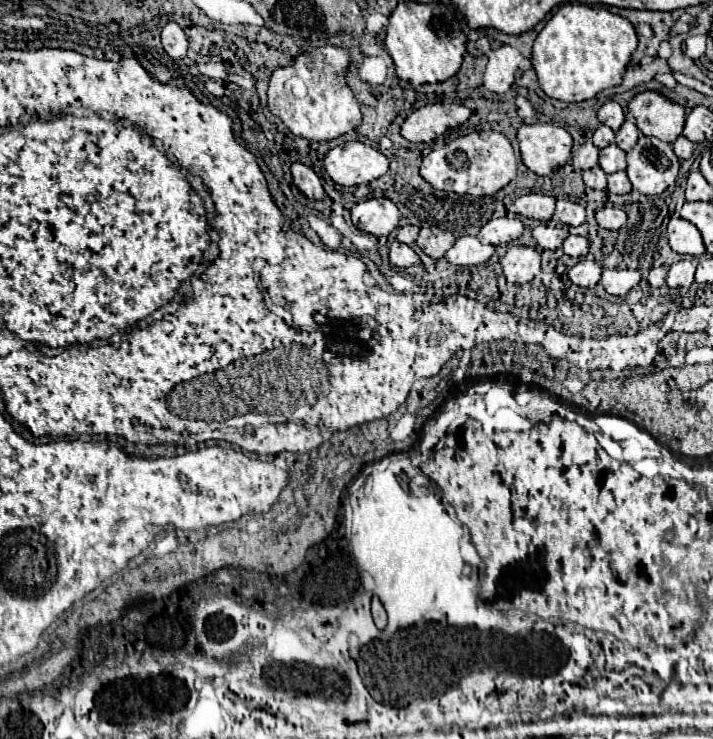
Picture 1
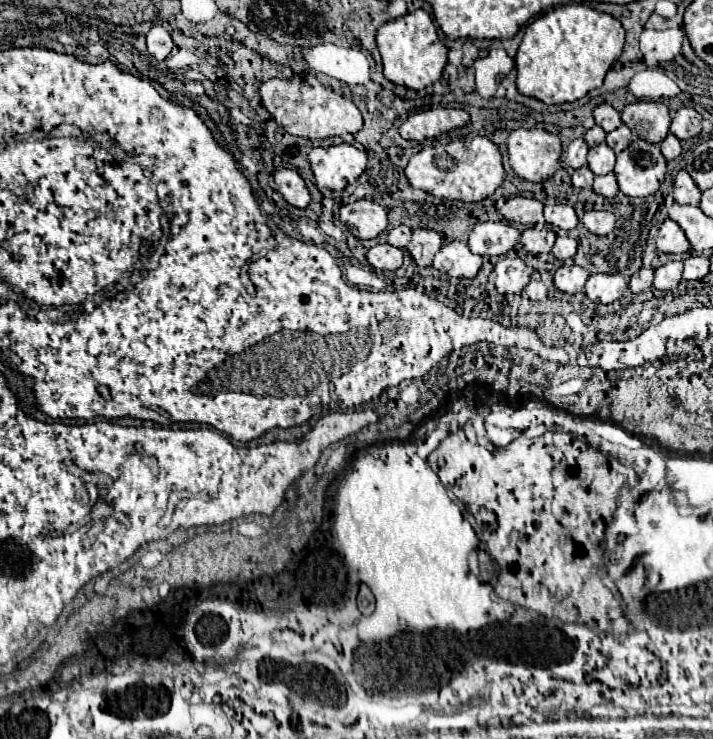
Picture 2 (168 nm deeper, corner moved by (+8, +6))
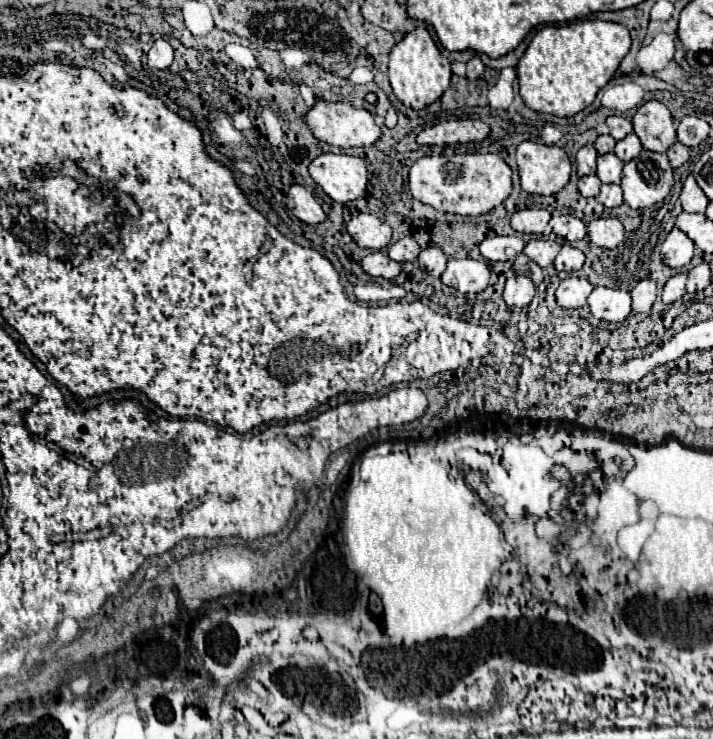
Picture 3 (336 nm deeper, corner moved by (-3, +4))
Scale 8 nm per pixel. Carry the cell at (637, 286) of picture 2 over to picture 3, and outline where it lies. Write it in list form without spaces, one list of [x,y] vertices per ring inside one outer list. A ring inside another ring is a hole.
[[[641,279],[637,283],[637,287],[631,291],[631,297],[633,297],[633,313],[647,313],[657,297],[657,283],[653,279]]]

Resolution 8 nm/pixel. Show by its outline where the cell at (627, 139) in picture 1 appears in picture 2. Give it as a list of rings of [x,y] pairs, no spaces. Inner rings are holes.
[[[622,125],[622,127],[614,129],[614,131],[610,131],[608,137],[606,137],[606,145],[608,145],[614,153],[624,151],[630,143],[632,143],[632,133],[630,133],[630,129],[628,129],[626,125]]]

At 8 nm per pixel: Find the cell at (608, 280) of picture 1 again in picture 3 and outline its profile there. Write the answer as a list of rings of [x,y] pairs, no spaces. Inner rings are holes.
[[[595,287],[589,295],[591,313],[601,321],[623,321],[631,313],[631,293],[627,289]]]

